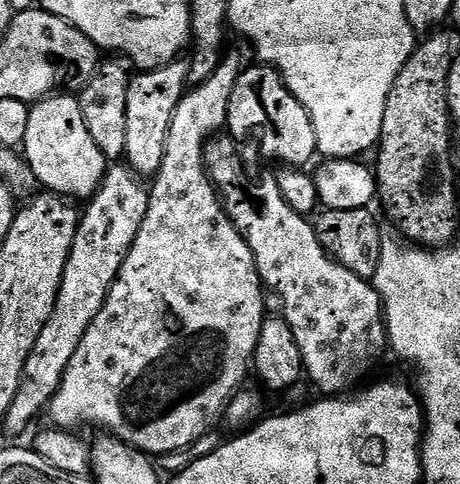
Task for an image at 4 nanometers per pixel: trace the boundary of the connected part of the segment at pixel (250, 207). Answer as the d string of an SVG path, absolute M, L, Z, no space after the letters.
M223 133L211 140L205 149L205 165L218 191L223 210L233 221L233 225L246 239L249 249L255 258L259 270L259 278L264 288L279 294L283 302L282 318L293 329L293 337L297 341L297 349L303 354L303 369L306 378L312 379L323 390L327 397L339 397L350 387L358 388L363 378L371 371L375 358L384 350L388 350L387 325L383 322L383 303L374 286L368 280L357 277L357 273L349 273L337 260L332 259L321 245L314 226L304 216L298 215L281 197L279 180L273 174L263 175L260 179L247 179L243 172L243 159L239 156L240 144L230 134Z

